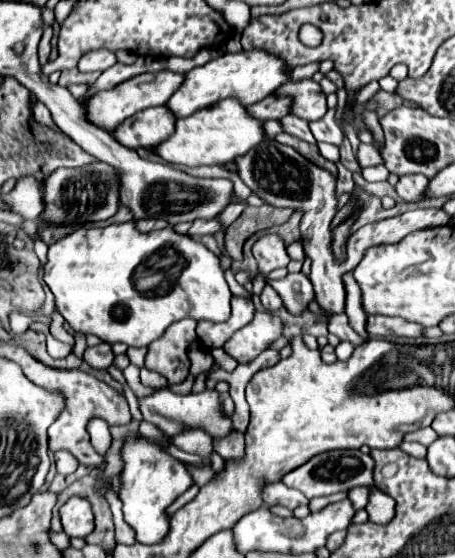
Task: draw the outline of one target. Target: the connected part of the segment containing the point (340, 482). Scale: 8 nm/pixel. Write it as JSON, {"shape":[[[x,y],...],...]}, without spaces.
{"shape":[[[341,450],[341,452],[323,452],[321,456],[313,456],[313,460],[305,462],[301,468],[291,470],[285,474],[283,482],[289,488],[301,490],[309,500],[315,496],[329,496],[329,492],[345,492],[353,486],[367,486],[369,488],[369,500],[377,500],[377,522],[375,524],[387,524],[395,516],[395,506],[385,504],[385,492],[381,492],[373,484],[373,468],[375,462],[369,454],[363,454],[361,450]]]}

